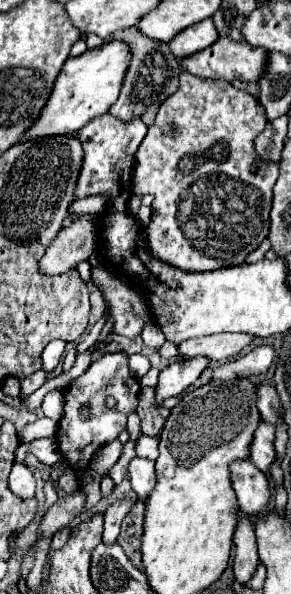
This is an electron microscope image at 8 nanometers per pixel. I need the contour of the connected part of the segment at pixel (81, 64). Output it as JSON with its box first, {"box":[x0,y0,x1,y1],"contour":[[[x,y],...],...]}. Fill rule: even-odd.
{"box":[26,39,132,139],"contour":[[[112,39],[96,49],[88,49],[80,57],[70,57],[56,79],[56,87],[52,89],[52,99],[48,99],[48,107],[44,107],[44,115],[40,115],[40,119],[34,123],[26,139],[36,139],[44,135],[72,135],[94,117],[104,115],[120,95],[130,61],[132,49],[120,39]]]}

